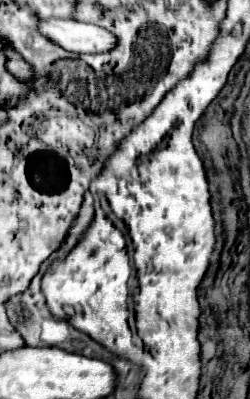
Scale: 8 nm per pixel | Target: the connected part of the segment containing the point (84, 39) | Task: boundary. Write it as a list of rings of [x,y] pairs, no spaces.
[[[46,20],[40,22],[40,32],[74,54],[102,54],[116,46],[112,32],[76,20]]]

